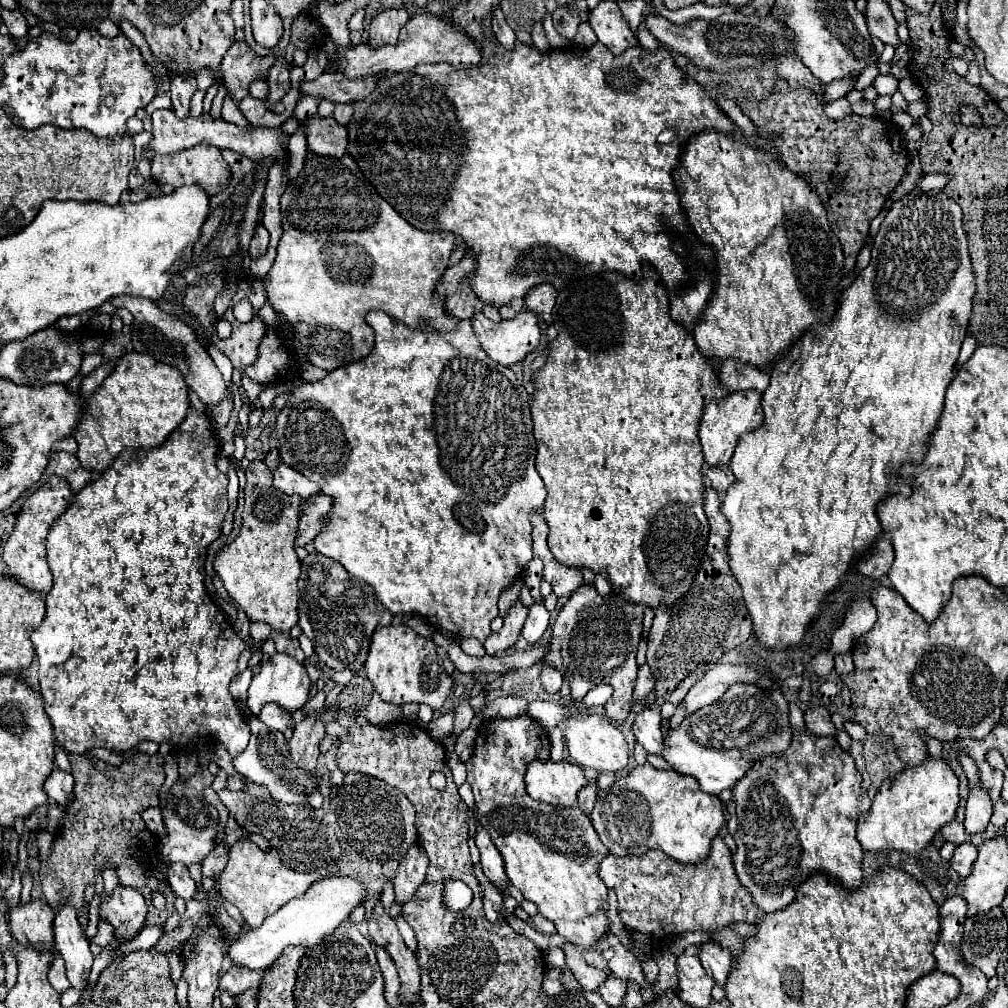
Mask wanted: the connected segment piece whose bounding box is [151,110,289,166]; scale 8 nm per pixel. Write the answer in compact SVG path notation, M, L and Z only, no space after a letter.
M155 110L151 114L153 118L153 142L151 148L157 154L175 154L187 148L193 148L195 144L209 142L217 148L231 148L243 156L247 156L253 162L263 162L263 160L273 160L281 166L287 164L289 160L289 150L287 150L287 132L277 126L277 128L265 128L265 126L237 126L233 122L225 120L215 120L209 112L203 112L199 118L189 116L187 120L177 120L173 116L173 110Z

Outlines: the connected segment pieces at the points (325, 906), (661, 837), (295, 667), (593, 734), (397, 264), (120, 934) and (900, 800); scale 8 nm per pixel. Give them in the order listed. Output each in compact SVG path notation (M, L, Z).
M333 876L327 880L315 882L303 896L293 898L283 908L279 908L273 916L269 916L259 928L253 928L241 934L229 948L229 956L235 964L247 968L267 968L275 962L285 946L317 946L325 940L325 936L333 934L343 922L349 920L351 912L357 906L363 906L367 898L367 888L363 882L353 880L351 876Z
M643 764L633 768L633 772L625 778L617 778L615 784L607 790L599 790L597 804L593 808L593 828L599 834L601 842L609 848L609 854L643 854L647 848L663 850L673 860L681 860L685 864L699 864L707 860L711 852L713 838L725 826L723 802L719 796L711 796L701 792L699 782L691 776L679 774L675 770L655 770L651 764Z
M275 654L267 662L263 662L259 672L253 676L253 682L249 686L247 706L251 708L253 714L259 714L261 708L269 702L279 704L283 710L289 712L303 710L303 706L309 702L309 690L311 690L311 678L307 676L305 666L289 654Z
M579 714L567 720L565 730L565 744L571 760L583 768L593 768L595 772L611 772L611 774L623 774L629 760L629 748L627 740L621 734L621 730L609 722L603 716L595 714Z
M309 154L297 180L281 196L281 214L283 236L273 268L267 274L265 290L273 308L295 324L303 350L315 366L335 370L367 358L375 338L373 328L365 322L371 310L383 310L389 316L403 318L409 328L417 330L433 328L437 332L453 332L459 326L459 318L447 312L443 296L435 292L455 250L455 234L413 228L379 196L351 156L325 158Z
M117 886L111 896L103 894L99 912L101 920L109 922L115 928L115 942L125 942L131 940L143 928L147 904L135 888Z
M929 758L925 764L907 768L889 776L873 798L871 812L859 822L857 840L867 852L897 850L917 854L925 850L935 834L951 820L955 820L959 806L959 780L953 770L943 762Z

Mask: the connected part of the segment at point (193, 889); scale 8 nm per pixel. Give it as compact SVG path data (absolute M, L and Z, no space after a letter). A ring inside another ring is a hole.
M173 862L167 870L167 878L169 878L169 884L173 888L173 892L183 898L183 900L191 900L195 898L195 894L199 892L197 890L197 884L193 882L193 878L189 876L189 870L185 864L179 864L179 862Z

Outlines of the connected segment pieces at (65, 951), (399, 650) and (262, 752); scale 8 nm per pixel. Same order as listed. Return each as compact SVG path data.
M69 906L61 908L55 914L53 926L55 926L57 952L65 958L71 988L83 992L87 986L87 976L93 966L93 954L89 950L89 942L83 934L83 928L77 920L77 912Z
M405 624L379 626L373 632L369 656L365 660L363 670L365 676L373 682L379 696L385 702L393 702L397 706L405 702L417 702L429 704L433 710L437 710L443 706L453 686L453 678L445 674L443 664L435 654L435 644L419 636L413 628Z
M245 710L245 716L247 716L247 724L251 728L251 740L249 740L247 748L237 758L233 758L233 766L237 768L237 772L243 774L247 780L263 786L273 800L283 802L283 804L293 804L293 806L309 808L307 796L313 794L315 790L319 790L323 776L319 772L303 772L291 760L289 748L287 748L287 740L285 740L283 732L265 726L249 710Z

